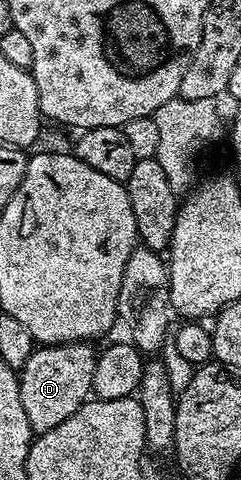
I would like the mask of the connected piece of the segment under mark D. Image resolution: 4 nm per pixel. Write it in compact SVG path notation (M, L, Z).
M90 342L86 343L52 343L36 346L34 353L25 361L22 371L18 372L21 405L25 408L25 417L29 417L29 425L35 435L49 433L61 421L66 421L81 409L81 405L92 398L93 369L95 368L96 348Z

